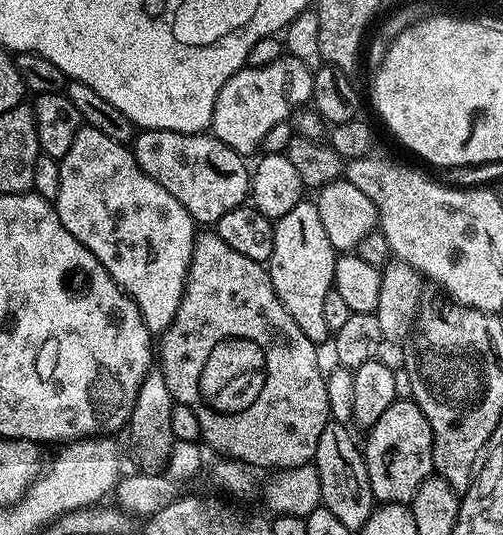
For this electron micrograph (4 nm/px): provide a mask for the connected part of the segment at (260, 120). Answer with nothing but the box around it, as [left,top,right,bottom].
[212,55,314,154]

